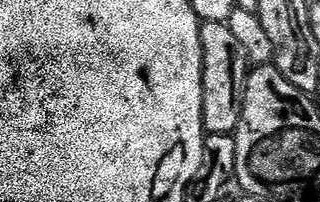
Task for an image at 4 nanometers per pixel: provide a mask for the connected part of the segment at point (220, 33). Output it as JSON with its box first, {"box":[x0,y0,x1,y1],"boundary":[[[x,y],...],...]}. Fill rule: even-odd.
{"box":[202,20,248,136],"boundary":[[[224,20],[202,24],[202,126],[211,136],[228,136],[238,131],[248,65],[243,48]]]}

